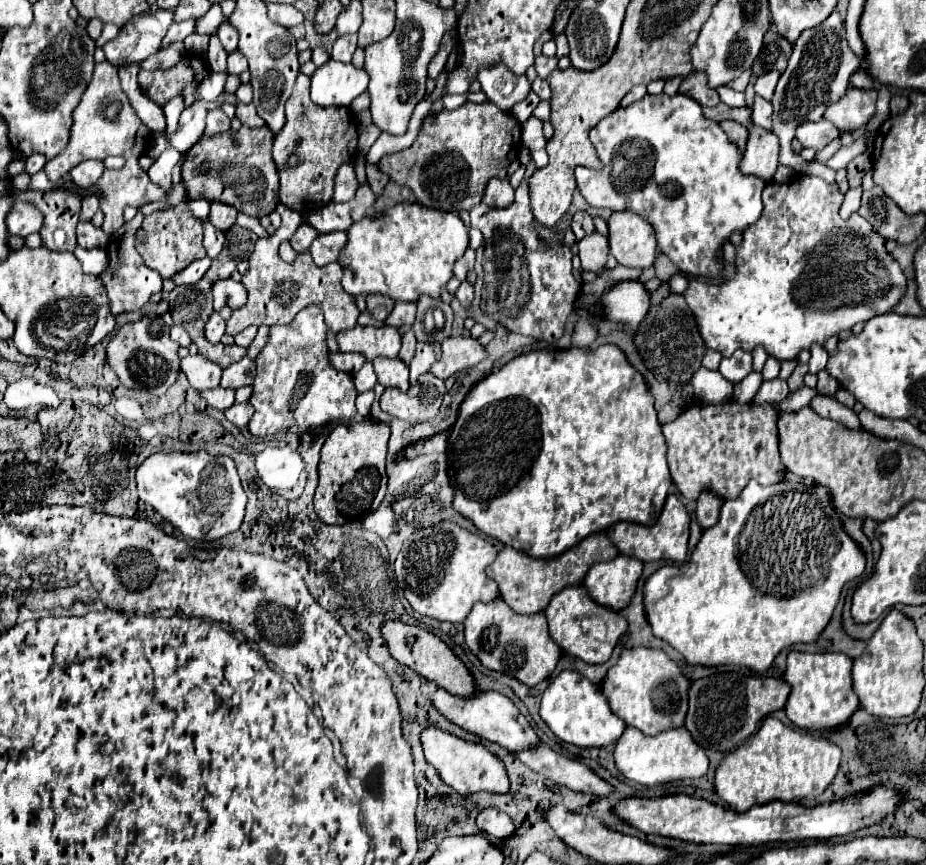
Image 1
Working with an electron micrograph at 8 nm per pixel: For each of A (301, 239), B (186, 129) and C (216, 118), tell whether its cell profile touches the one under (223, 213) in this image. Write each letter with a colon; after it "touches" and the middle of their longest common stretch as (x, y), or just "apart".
A: apart
B: apart
C: apart

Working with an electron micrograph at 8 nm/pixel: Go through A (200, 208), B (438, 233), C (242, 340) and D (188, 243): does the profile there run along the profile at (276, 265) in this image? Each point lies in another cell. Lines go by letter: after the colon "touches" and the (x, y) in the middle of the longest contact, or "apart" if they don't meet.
A: apart
B: touches (342, 279)
C: touches (246, 328)
D: apart

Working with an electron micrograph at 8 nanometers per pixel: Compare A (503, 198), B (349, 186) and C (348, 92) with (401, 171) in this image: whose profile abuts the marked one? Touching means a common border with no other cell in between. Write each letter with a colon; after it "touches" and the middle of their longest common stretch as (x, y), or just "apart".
A: touches (487, 183)
B: apart
C: apart

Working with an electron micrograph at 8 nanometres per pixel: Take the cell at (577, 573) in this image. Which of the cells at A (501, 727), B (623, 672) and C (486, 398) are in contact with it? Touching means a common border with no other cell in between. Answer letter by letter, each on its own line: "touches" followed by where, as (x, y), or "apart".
A: apart
B: apart
C: touches (555, 555)

